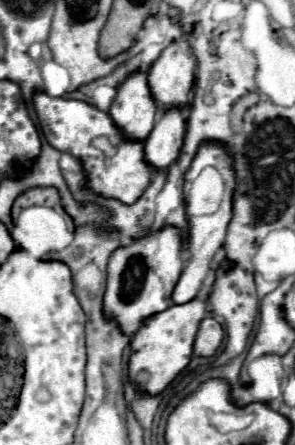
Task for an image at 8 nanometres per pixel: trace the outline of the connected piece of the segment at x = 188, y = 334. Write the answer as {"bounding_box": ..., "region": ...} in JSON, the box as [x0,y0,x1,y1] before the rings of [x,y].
{"bounding_box":[128,300,206,396],"region":[[[192,300],[188,304],[170,306],[168,310],[144,320],[142,328],[132,338],[132,356],[128,362],[130,384],[138,390],[146,390],[146,394],[158,396],[164,388],[190,364],[192,360],[192,344],[198,332],[198,324],[206,316],[206,302]]]}

